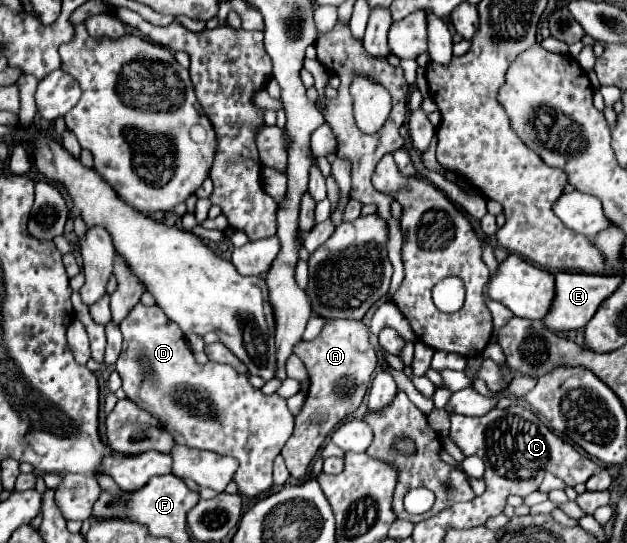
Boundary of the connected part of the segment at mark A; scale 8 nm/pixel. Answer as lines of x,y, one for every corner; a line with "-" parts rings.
332,319
327,325
325,335
319,335
313,341
301,339
297,347
293,347
293,353
303,361
311,379
307,401
301,413
295,417
295,431
281,451
289,473
297,479
303,479
307,475
311,459
323,445
325,437
333,431
333,427
347,415
351,415
363,401
363,395
377,365
377,353
369,345
367,333
369,329
363,321

